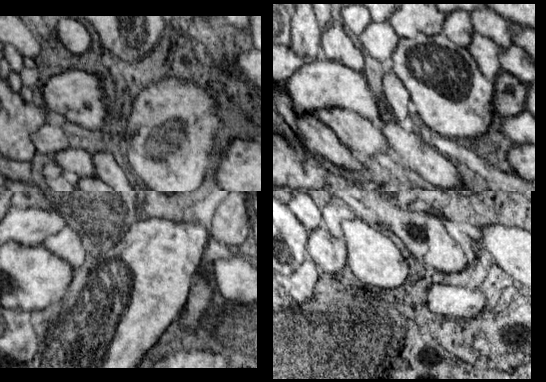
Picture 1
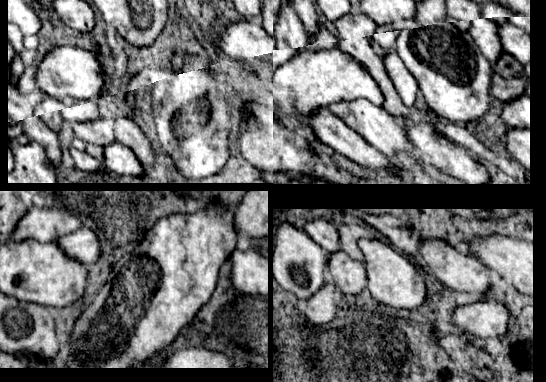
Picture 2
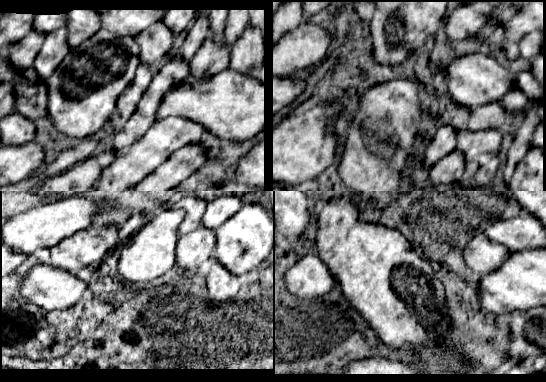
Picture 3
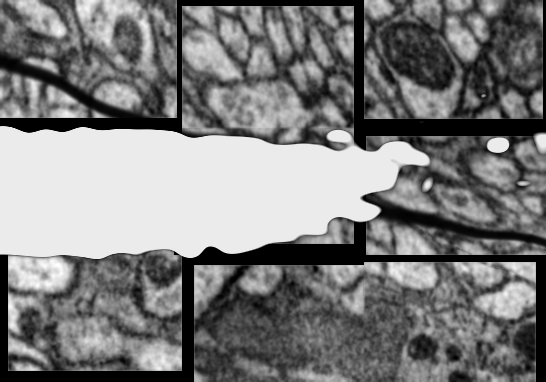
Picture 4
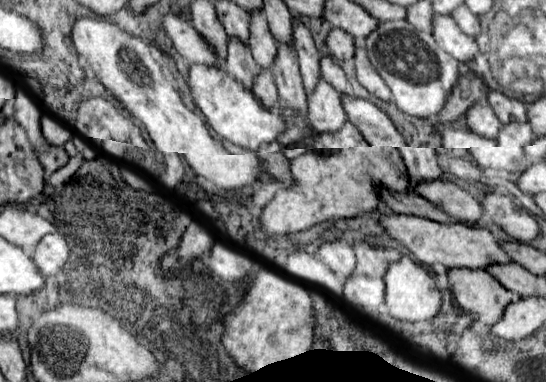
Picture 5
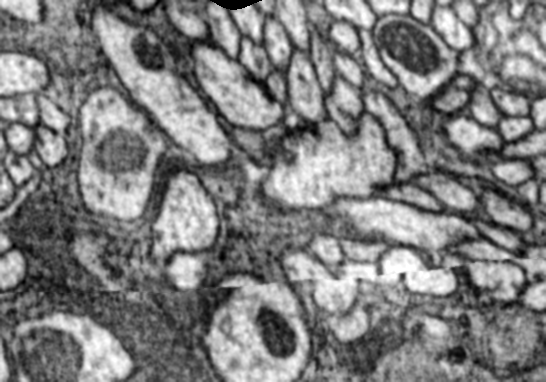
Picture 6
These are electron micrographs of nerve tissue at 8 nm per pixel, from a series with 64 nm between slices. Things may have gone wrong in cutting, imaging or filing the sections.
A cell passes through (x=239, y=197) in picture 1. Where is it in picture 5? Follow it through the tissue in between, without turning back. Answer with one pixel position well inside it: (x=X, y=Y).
(x=339, y=180)

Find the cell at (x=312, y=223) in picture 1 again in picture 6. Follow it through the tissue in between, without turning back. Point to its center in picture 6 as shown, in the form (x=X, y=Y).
(x=326, y=249)

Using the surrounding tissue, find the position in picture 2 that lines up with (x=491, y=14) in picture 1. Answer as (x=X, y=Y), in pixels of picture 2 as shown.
(x=472, y=5)

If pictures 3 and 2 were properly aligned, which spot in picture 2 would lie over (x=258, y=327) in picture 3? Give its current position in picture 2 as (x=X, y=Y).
(x=287, y=356)

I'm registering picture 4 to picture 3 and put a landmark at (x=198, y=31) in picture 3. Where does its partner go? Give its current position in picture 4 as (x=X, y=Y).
(x=312, y=30)

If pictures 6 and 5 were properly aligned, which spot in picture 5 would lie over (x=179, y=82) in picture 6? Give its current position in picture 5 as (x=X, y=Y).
(x=167, y=96)

